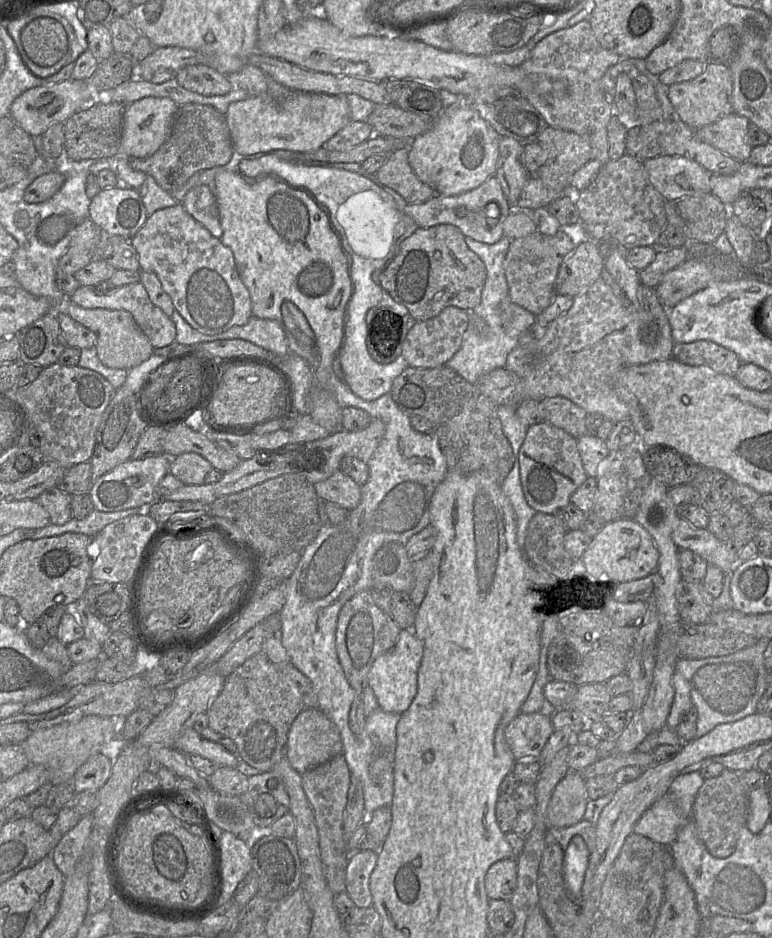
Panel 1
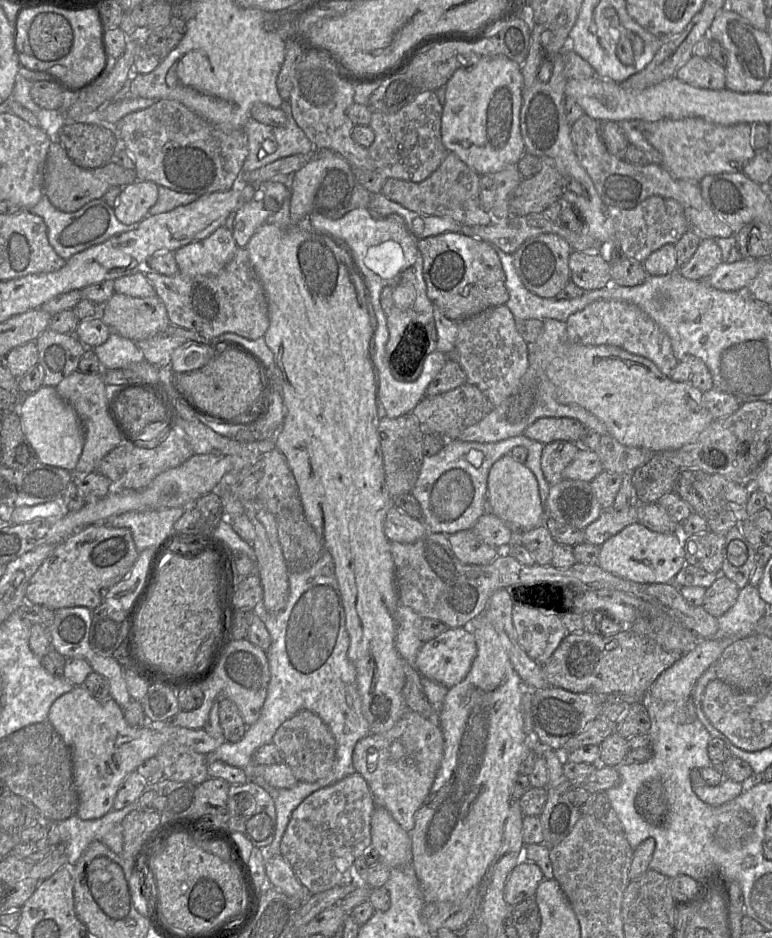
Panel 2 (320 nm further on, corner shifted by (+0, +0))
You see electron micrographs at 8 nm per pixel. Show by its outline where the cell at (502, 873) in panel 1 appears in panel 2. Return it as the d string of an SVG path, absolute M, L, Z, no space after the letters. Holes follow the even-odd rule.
M522 859L514 867L506 881L504 887L505 901L513 906L528 898L534 898L537 887L544 878L538 865Z

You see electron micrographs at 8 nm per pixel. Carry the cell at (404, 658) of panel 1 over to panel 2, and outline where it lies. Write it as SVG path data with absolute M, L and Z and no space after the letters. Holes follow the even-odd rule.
M448 627L435 638L422 644L415 660L415 667L422 677L450 688L466 677L476 655L474 635L467 628Z

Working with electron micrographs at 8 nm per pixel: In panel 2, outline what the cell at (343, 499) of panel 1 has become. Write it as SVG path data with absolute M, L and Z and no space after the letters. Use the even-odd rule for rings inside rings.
M393 506L385 519L384 533L391 542L413 543L429 532L421 520L414 519Z

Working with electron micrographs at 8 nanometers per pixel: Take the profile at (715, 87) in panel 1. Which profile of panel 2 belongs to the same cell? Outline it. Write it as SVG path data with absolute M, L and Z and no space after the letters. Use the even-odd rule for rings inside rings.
M692 54L677 68L674 77L698 88L725 87L725 68L710 56L700 57Z

